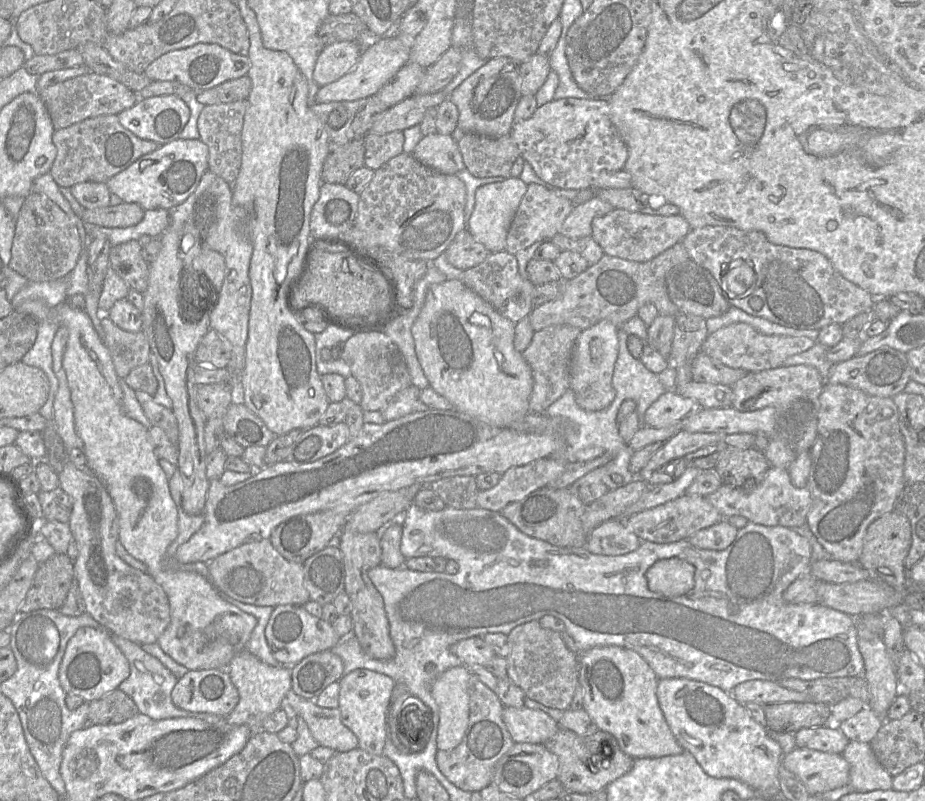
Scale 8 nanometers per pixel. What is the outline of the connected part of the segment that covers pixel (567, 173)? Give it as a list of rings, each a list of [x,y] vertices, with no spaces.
[[[564,98],[539,106],[526,120],[515,121],[509,133],[520,157],[530,164],[535,174],[554,188],[582,190],[592,187],[592,181],[601,173],[623,170],[628,149],[610,119],[609,102],[596,99]]]

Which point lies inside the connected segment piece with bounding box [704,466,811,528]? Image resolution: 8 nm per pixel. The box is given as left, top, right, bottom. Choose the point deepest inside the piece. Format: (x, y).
(775, 501)

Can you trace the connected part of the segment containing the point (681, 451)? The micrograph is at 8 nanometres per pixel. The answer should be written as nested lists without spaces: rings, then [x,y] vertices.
[[[686,430],[677,431],[666,442],[662,443],[656,453],[650,458],[641,472],[639,479],[646,479],[653,471],[676,458],[684,458],[687,454],[716,443],[722,443],[723,437],[714,433],[691,433]]]

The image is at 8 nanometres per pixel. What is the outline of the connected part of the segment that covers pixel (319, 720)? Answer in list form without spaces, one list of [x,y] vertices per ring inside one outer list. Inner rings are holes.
[[[292,690],[287,694],[287,701],[305,720],[319,746],[335,752],[348,752],[358,747],[358,738],[342,723],[338,707],[320,707],[314,700],[303,698]]]

